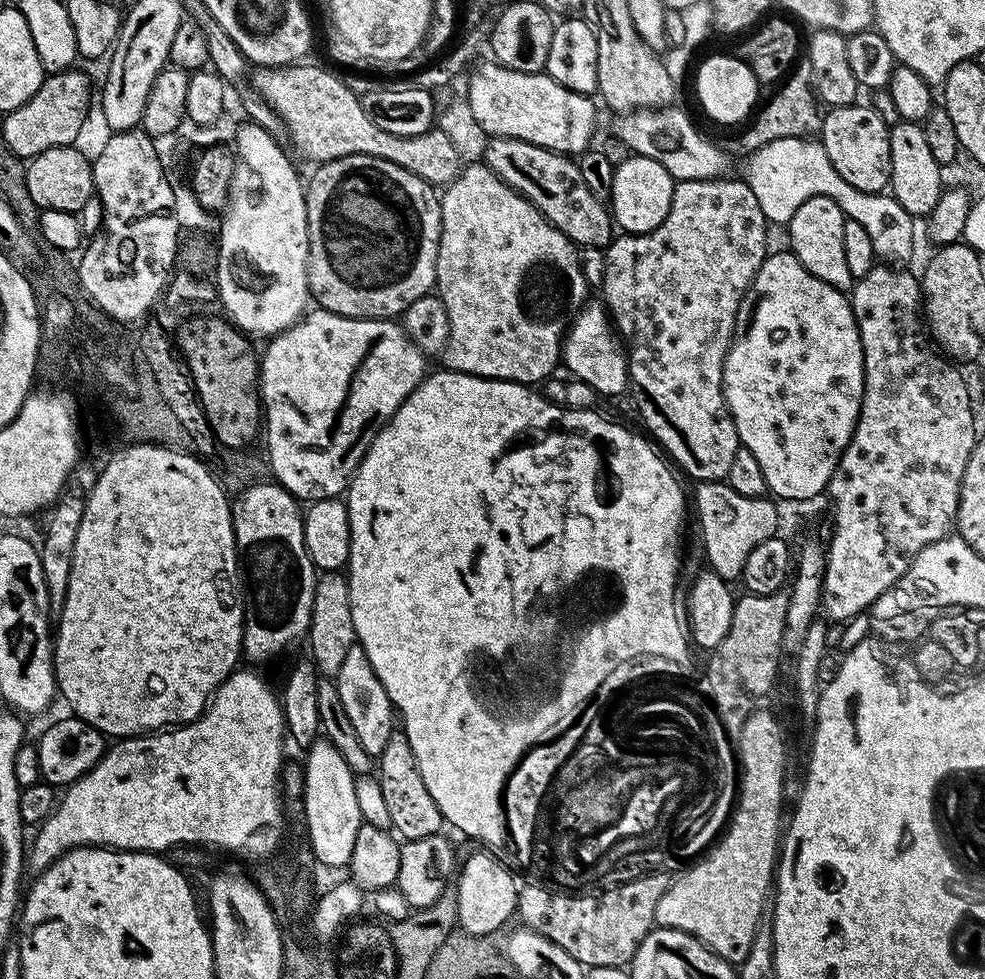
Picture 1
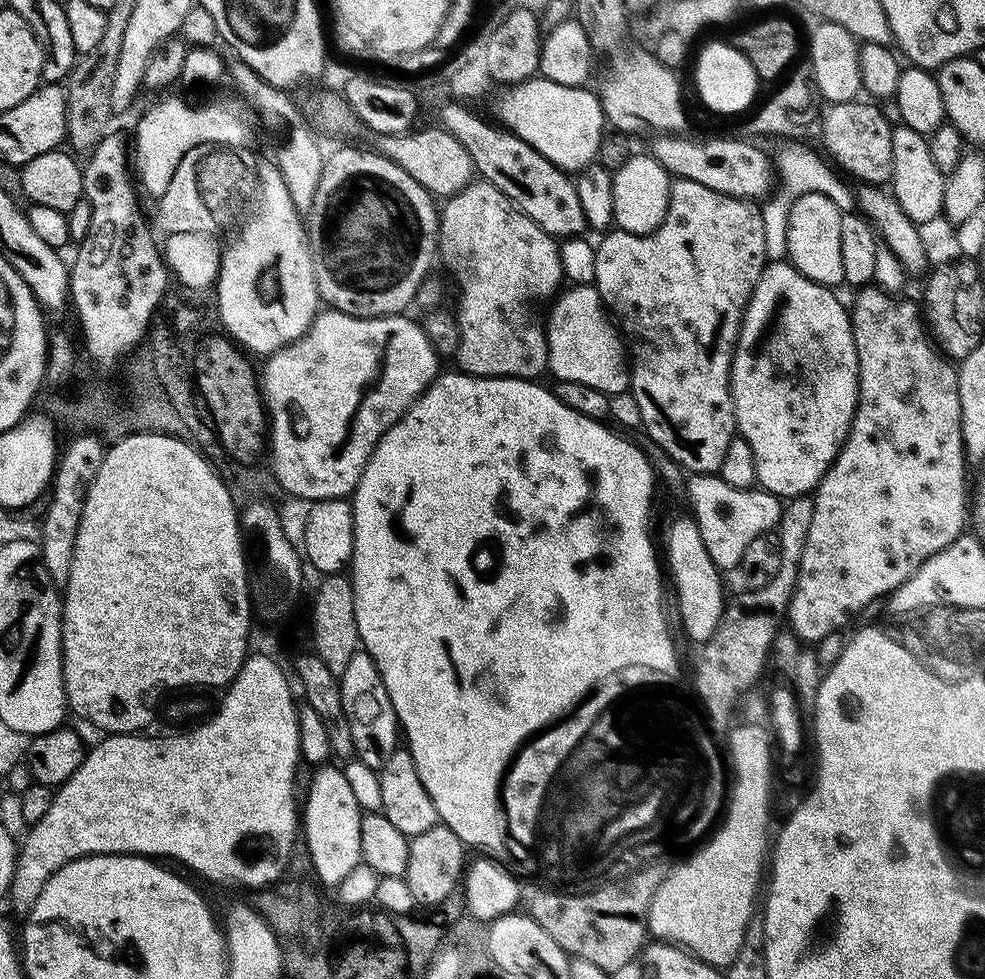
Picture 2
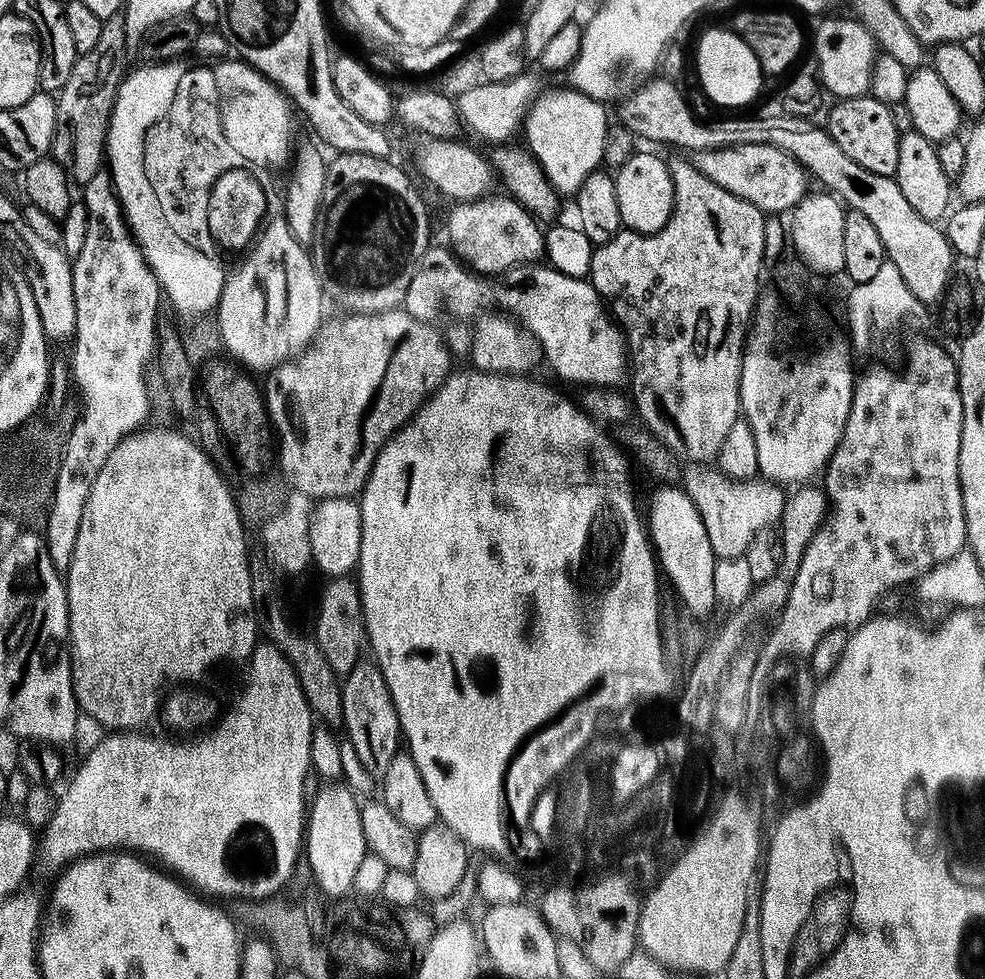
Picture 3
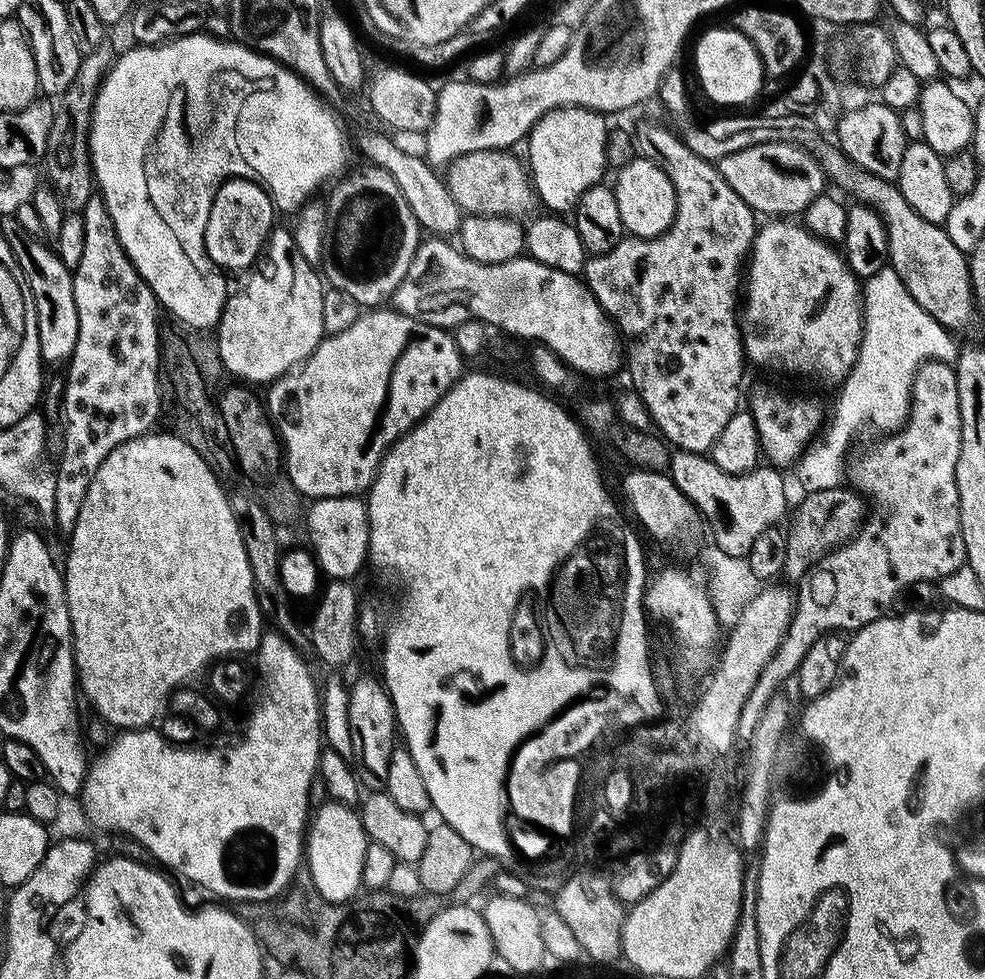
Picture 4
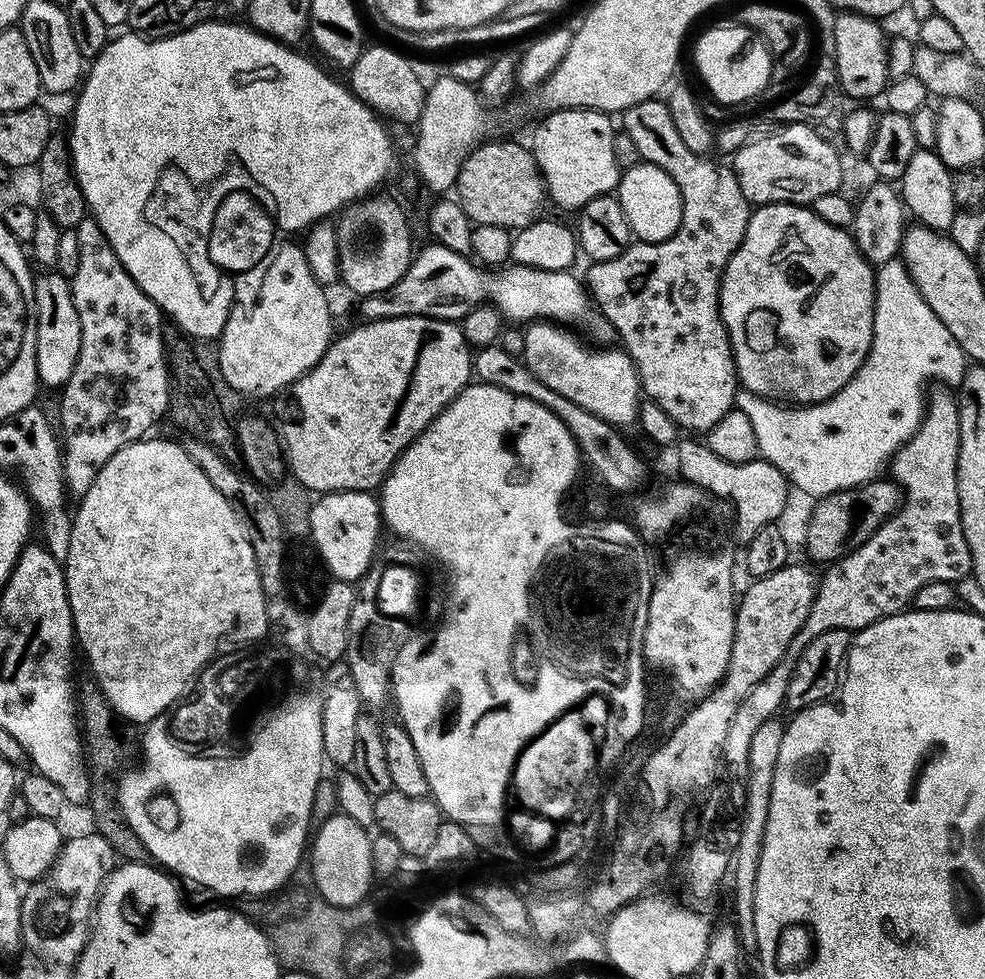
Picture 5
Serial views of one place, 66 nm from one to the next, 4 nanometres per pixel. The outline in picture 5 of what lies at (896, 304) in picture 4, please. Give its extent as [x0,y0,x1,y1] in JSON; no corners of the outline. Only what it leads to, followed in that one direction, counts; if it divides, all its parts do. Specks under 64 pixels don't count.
[742,258,966,498]

